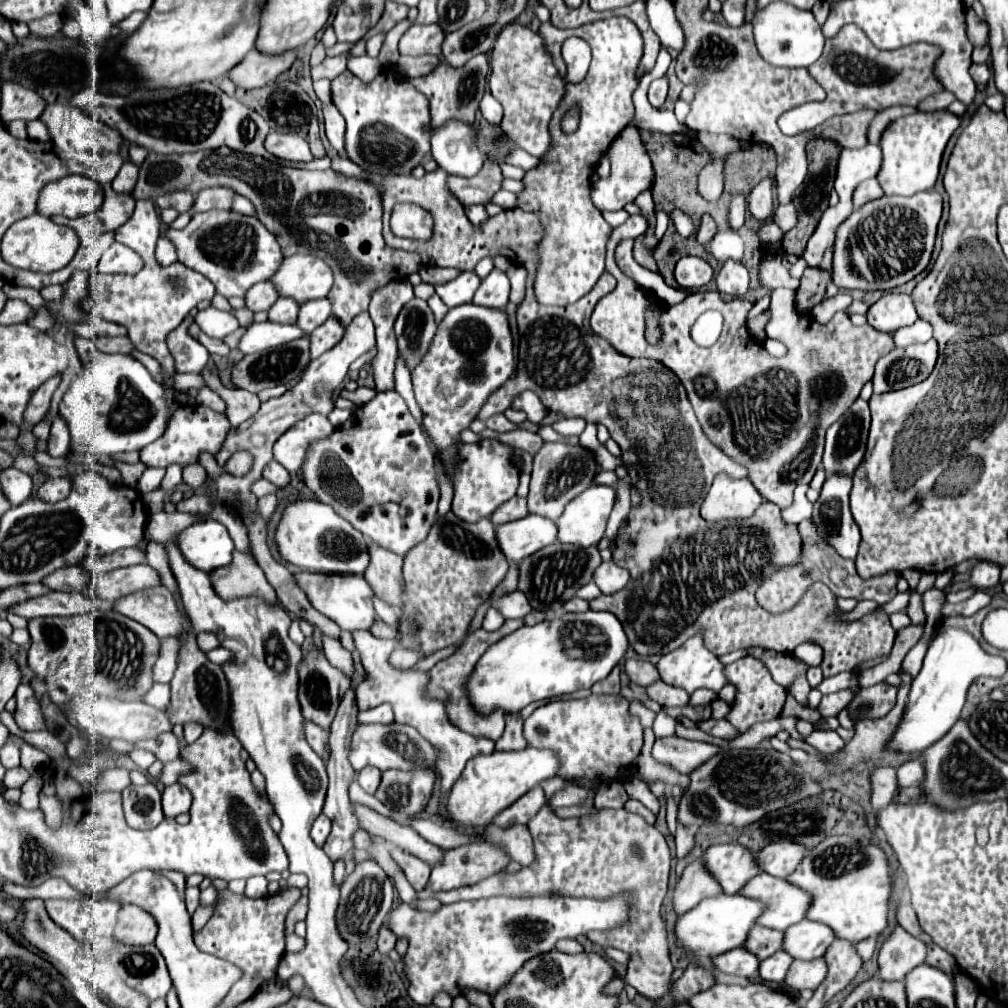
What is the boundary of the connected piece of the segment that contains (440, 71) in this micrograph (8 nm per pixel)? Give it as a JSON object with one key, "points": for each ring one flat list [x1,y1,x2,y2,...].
{"points":[[478,54,478,56,470,58,464,66,454,68,444,60,444,56,440,56,440,66,436,66,426,76,408,78,398,66,396,66,396,76,410,80,430,100,430,112,432,112,430,126,432,126,432,130,436,130,450,118,458,118,462,122,474,122,478,104,482,100,482,94,486,92,486,78,490,76,490,60,488,60,488,54]]}

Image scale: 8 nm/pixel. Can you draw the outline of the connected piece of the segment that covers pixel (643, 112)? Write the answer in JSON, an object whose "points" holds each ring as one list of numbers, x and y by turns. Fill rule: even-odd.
{"points":[[660,50,658,62,652,72,648,72,641,78,637,89,633,93,633,103,635,107,634,119,638,130,648,130,648,132,662,132,662,134,678,134,682,132,682,126,678,124,676,116,668,108,656,109,651,106,647,98,647,91,650,82,662,78,670,66,670,54,668,50]]}

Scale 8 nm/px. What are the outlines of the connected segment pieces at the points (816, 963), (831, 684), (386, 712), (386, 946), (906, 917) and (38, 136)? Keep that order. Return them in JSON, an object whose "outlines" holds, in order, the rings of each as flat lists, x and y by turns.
{"outlines":[[[816,958,816,960,808,960,808,962,794,960,784,978,784,984,798,992,804,988,816,990,820,986,820,982,826,978,826,972,828,970,826,970,824,958]],[[842,672,842,674,836,674,832,678,826,678,822,680,822,684,818,686,818,690,822,694,830,694,830,692,838,692,838,690,854,690,854,694,860,692,860,686,858,686,858,676,854,672]],[[382,704,378,708,372,708,372,710,366,710,366,712,358,712,358,722,360,724,372,724,372,722,378,722,378,724,388,724,394,720,394,714,392,714,392,708]],[[382,926,380,936,378,936,378,950,380,950,382,954,388,954,388,952,394,948,394,944,396,944,394,932,392,932,388,926]],[[900,904,898,908,896,908,896,918,898,918,898,922,906,928,906,930,910,930,910,934,914,934,916,938,920,938,922,942,932,942,930,940,930,936,928,934,924,934,922,930,920,930,920,926,918,926,918,918,916,918,916,914,914,914,914,910,912,910,912,906,904,906,904,904]],[[40,120,28,122,28,124,26,124,26,130,28,130,28,138,32,138,32,140,50,140,48,128,46,128]]]}

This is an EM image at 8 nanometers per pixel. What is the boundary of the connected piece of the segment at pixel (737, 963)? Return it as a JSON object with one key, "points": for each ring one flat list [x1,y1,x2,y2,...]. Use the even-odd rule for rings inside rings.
{"points":[[744,948,720,954,718,958,712,958,710,962,714,962,714,970,718,970,718,972,736,974,736,976,744,976,744,978,758,976,758,966,760,966,760,960]]}

